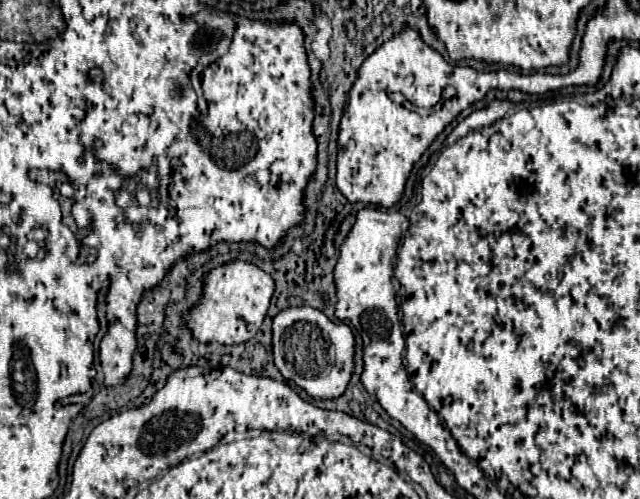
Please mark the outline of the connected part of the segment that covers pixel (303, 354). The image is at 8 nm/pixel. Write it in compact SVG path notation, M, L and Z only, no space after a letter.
M288 307L272 321L272 353L284 379L294 381L314 399L334 399L344 393L352 375L354 335L346 323L334 323L314 307Z

